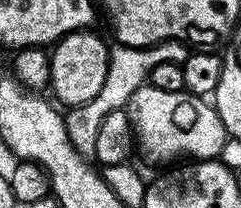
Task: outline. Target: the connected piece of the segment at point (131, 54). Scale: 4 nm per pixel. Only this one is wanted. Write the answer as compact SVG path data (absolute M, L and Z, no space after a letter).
M164 42L153 48L130 48L124 44L112 47L109 51L109 66L105 70L105 86L101 86L101 90L97 90L97 95L89 98L89 102L72 107L66 113L69 142L73 142L75 149L84 158L94 157L97 134L101 130L105 114L124 111L130 105L135 91L148 83L153 66L161 66L161 62L182 64L188 55L188 45L183 42Z

